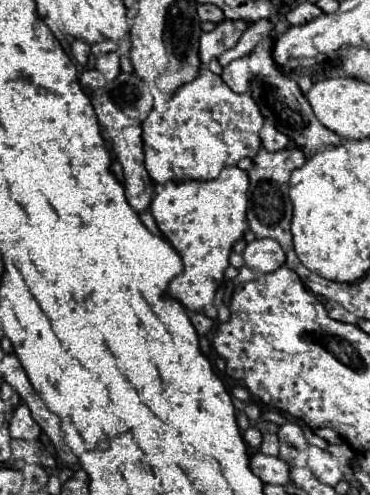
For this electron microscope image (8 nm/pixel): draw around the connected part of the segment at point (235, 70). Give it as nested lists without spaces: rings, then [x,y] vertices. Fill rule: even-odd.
[[[253,51],[247,57],[231,61],[229,65],[223,67],[221,77],[235,93],[247,93],[249,79],[260,74],[254,55],[255,52]]]

